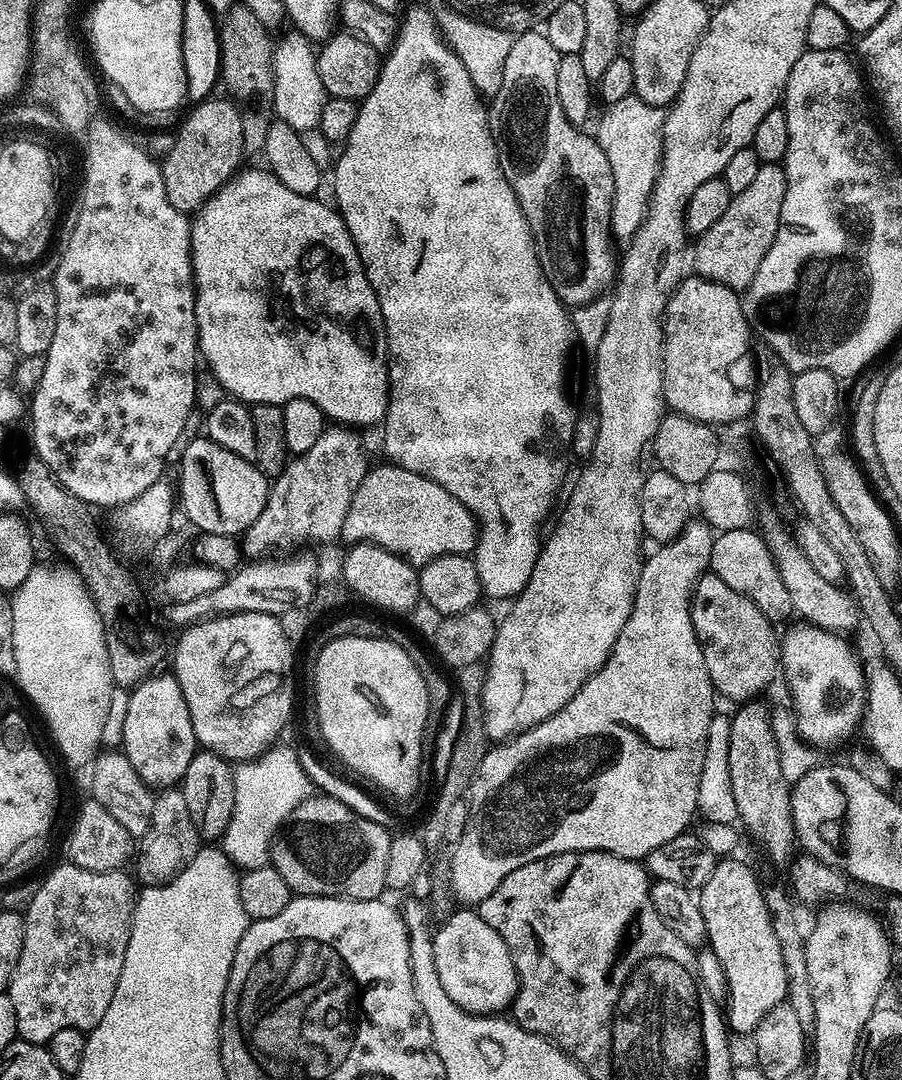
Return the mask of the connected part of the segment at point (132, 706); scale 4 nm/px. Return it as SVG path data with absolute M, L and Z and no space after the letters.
M160 675L149 676L129 691L129 706L122 729L122 750L130 766L134 766L138 778L153 790L179 785L186 774L186 766L190 766L198 751L190 710L182 698L176 677Z

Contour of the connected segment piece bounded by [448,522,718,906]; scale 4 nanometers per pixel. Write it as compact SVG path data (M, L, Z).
M689 522L674 539L667 544L657 547L657 552L647 553L646 559L640 566L640 577L634 594L634 606L630 618L626 618L626 626L618 634L606 662L593 676L588 679L566 702L558 714L546 718L538 726L519 733L495 746L489 747L482 758L482 766L478 766L478 774L474 774L472 785L468 788L466 807L468 816L464 820L464 829L456 849L452 851L452 865L448 867L450 891L457 901L464 906L478 906L506 878L506 874L514 874L518 866L526 866L526 862L534 862L538 858L546 858L563 852L609 852L627 860L643 861L650 854L650 850L658 850L670 838L678 838L689 831L688 823L692 815L697 815L699 779L702 773L702 762L706 758L707 731L713 713L717 711L718 697L710 682L710 674L706 674L706 662L702 658L700 643L694 630L692 621L692 591L700 577L709 571L710 550L714 532L704 522Z

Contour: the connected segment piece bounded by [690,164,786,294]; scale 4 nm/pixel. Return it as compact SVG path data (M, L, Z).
M761 164L754 182L750 182L746 190L733 195L722 218L718 218L710 230L695 237L690 248L691 271L703 280L713 280L743 294L750 282L754 282L754 274L758 274L758 266L762 264L766 250L770 250L774 234L778 230L782 198L785 196L786 178L783 167L780 164Z

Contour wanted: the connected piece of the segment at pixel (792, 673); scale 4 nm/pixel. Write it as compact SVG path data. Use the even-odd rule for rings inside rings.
M800 622L797 628L783 633L780 640L779 671L784 676L784 684L792 695L790 708L795 713L796 729L805 744L817 749L828 748L831 744L840 744L848 740L861 727L865 719L868 702L868 681L865 679L865 665L856 657L856 652L843 639L843 635L827 628L817 628L815 624Z

